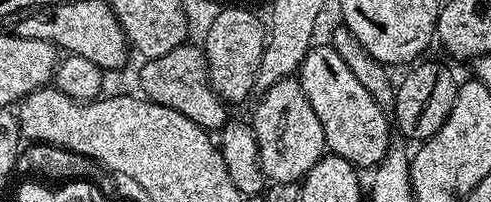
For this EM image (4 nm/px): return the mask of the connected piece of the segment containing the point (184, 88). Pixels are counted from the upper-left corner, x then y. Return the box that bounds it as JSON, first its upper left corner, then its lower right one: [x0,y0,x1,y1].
[138,43,229,133]

